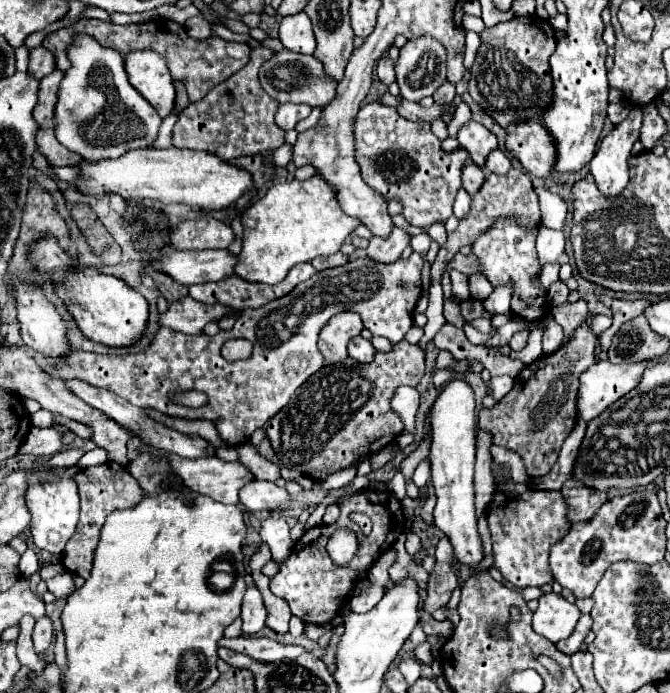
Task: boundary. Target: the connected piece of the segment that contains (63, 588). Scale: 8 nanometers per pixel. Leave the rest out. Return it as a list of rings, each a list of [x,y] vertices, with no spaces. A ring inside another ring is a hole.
[[[60,573],[60,575],[56,575],[56,577],[52,577],[52,579],[48,579],[46,581],[46,585],[48,585],[48,589],[50,589],[50,593],[54,593],[58,599],[66,599],[76,587],[74,587],[74,579],[72,579],[72,573]]]

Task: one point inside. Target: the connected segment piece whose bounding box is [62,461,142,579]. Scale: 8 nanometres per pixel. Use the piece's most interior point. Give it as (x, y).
(109, 486)

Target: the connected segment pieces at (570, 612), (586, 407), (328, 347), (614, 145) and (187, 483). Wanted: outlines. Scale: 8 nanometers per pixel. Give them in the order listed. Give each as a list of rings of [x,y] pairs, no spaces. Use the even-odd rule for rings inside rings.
[[[546,593],[540,597],[540,605],[534,611],[532,629],[548,641],[558,643],[570,637],[578,619],[580,611],[574,603],[568,603],[562,595]]]
[[[610,361],[594,363],[580,377],[578,387],[578,415],[584,421],[592,421],[614,401],[632,391],[642,377],[644,363],[614,365]]]
[[[344,311],[334,315],[324,329],[320,331],[320,339],[318,339],[318,349],[322,353],[322,357],[326,359],[326,363],[338,363],[344,361],[348,357],[346,345],[352,337],[360,335],[362,331],[362,321],[358,317],[358,313],[352,311]]]
[[[634,107],[628,117],[616,125],[598,145],[594,159],[590,161],[590,175],[604,197],[618,197],[628,185],[628,157],[632,145],[638,141],[642,125],[642,109]]]
[[[168,455],[172,473],[182,481],[184,487],[198,495],[212,497],[214,501],[226,503],[226,505],[236,505],[238,503],[238,491],[254,479],[254,475],[242,465],[242,463],[226,463],[218,457],[202,457],[202,459],[184,459],[178,455]]]

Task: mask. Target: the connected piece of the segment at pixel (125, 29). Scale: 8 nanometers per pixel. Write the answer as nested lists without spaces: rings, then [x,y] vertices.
[[[80,19],[76,27],[58,29],[54,33],[48,33],[46,39],[42,41],[42,45],[46,49],[50,49],[50,53],[54,53],[56,69],[60,69],[60,71],[66,71],[70,67],[70,61],[66,59],[66,49],[70,47],[70,41],[74,39],[76,31],[78,33],[86,31],[88,35],[94,35],[94,39],[98,43],[102,43],[106,47],[114,47],[122,55],[128,55],[130,51],[136,51],[136,49],[158,51],[166,59],[172,77],[184,81],[192,103],[196,103],[198,99],[204,97],[204,89],[208,93],[214,85],[226,81],[230,75],[234,75],[238,69],[242,69],[248,63],[248,55],[250,55],[250,47],[246,43],[228,43],[216,35],[210,39],[198,41],[198,39],[192,39],[182,25],[178,25],[176,21],[170,21],[170,19],[156,19],[156,21],[148,21],[148,23],[138,23],[138,25],[114,25],[114,23],[98,21],[98,19]]]

